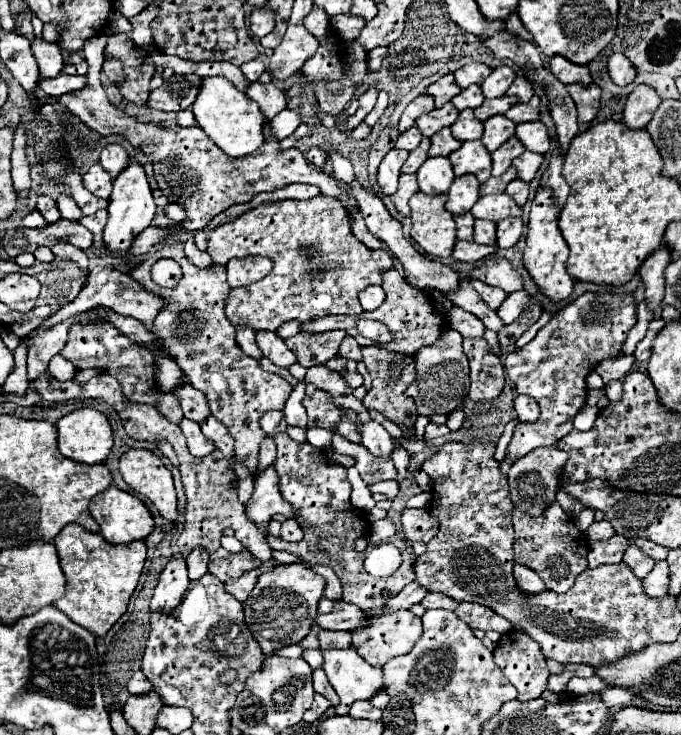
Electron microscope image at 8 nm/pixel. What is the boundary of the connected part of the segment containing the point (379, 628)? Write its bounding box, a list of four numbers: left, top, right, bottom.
[352,610,422,668]

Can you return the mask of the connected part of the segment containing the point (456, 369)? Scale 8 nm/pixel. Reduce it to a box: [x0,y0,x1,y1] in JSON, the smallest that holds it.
[408,330,468,416]

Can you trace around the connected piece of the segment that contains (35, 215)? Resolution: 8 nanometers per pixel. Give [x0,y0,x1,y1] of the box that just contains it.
[22,210,46,228]

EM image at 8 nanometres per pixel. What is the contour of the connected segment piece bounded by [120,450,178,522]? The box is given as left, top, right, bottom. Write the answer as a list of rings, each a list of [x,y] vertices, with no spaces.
[[[128,450],[120,458],[120,472],[130,488],[146,496],[168,522],[178,518],[176,492],[170,470],[150,450]]]

